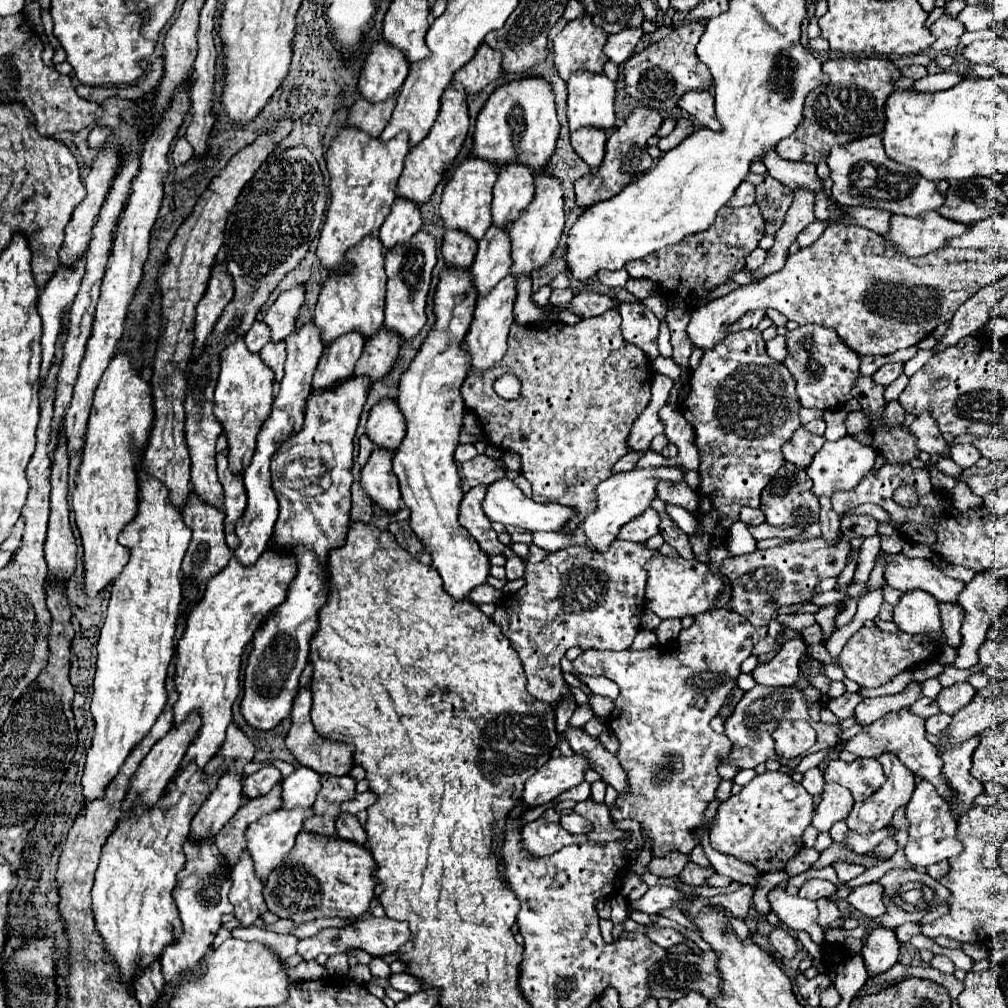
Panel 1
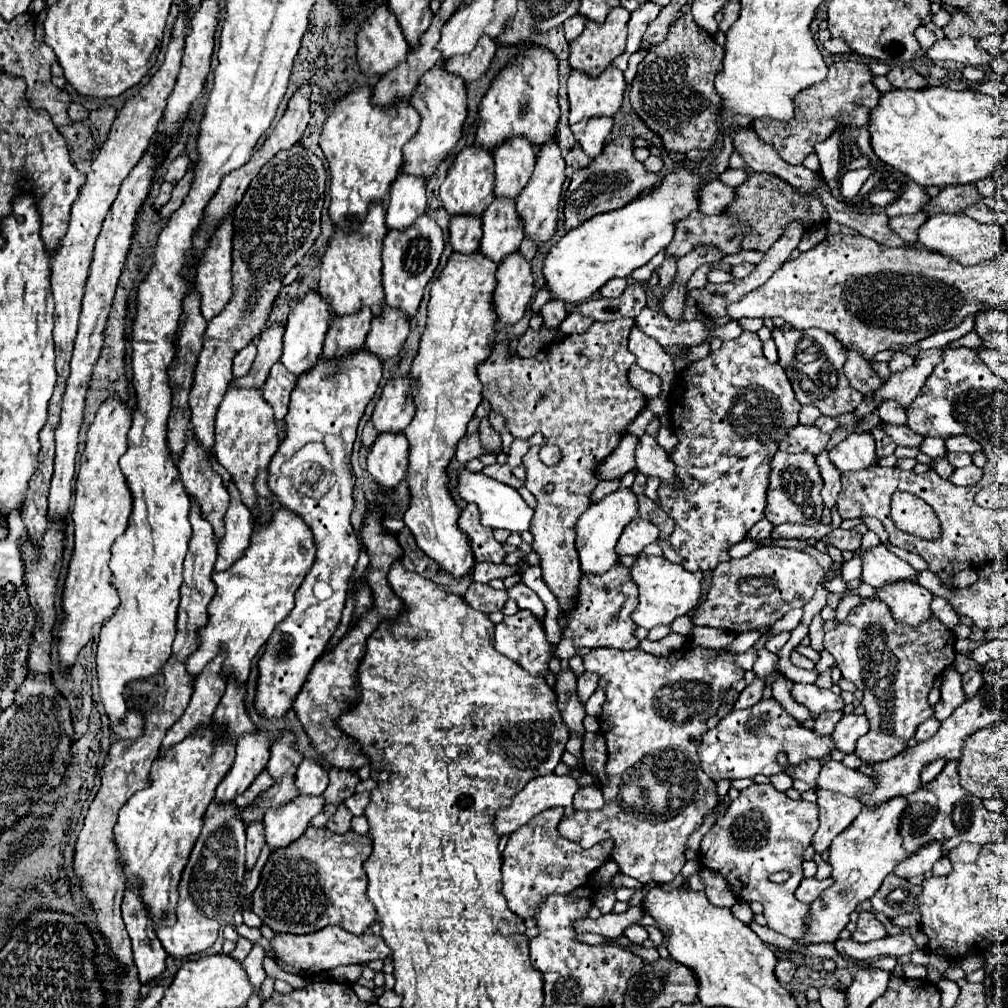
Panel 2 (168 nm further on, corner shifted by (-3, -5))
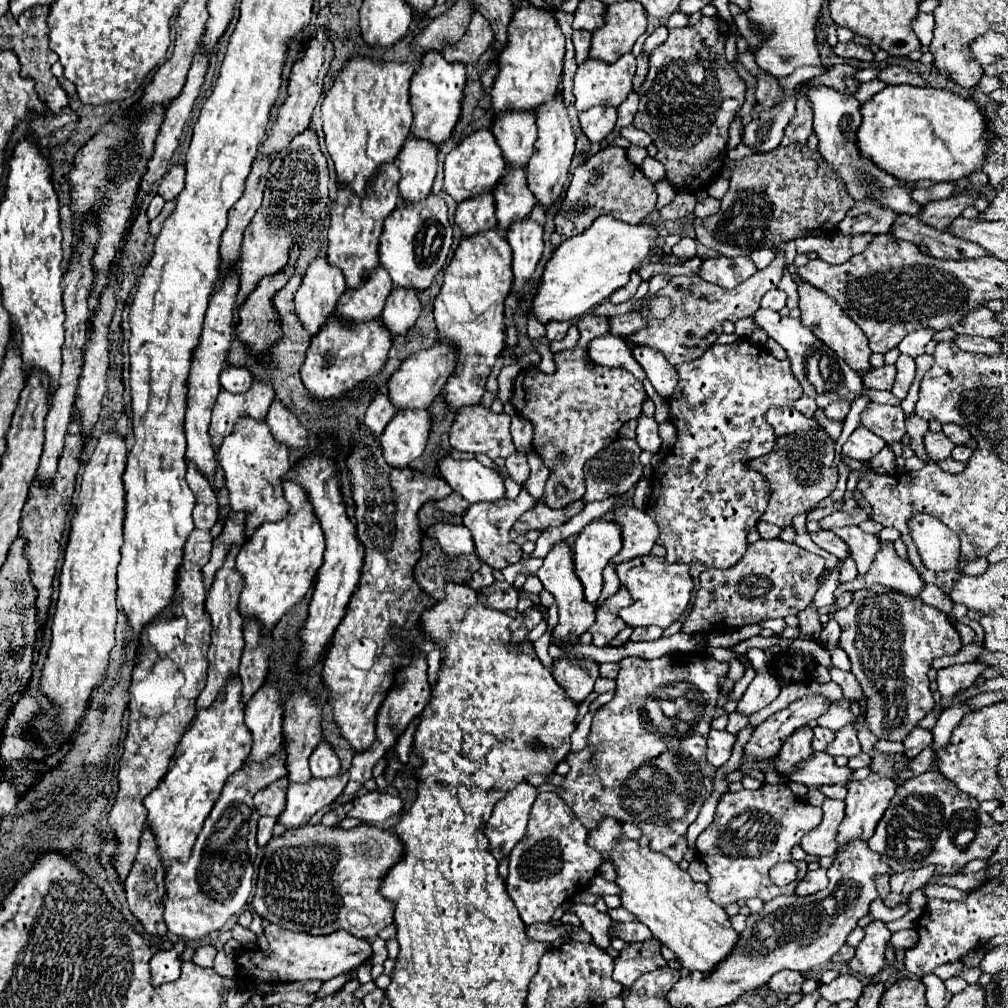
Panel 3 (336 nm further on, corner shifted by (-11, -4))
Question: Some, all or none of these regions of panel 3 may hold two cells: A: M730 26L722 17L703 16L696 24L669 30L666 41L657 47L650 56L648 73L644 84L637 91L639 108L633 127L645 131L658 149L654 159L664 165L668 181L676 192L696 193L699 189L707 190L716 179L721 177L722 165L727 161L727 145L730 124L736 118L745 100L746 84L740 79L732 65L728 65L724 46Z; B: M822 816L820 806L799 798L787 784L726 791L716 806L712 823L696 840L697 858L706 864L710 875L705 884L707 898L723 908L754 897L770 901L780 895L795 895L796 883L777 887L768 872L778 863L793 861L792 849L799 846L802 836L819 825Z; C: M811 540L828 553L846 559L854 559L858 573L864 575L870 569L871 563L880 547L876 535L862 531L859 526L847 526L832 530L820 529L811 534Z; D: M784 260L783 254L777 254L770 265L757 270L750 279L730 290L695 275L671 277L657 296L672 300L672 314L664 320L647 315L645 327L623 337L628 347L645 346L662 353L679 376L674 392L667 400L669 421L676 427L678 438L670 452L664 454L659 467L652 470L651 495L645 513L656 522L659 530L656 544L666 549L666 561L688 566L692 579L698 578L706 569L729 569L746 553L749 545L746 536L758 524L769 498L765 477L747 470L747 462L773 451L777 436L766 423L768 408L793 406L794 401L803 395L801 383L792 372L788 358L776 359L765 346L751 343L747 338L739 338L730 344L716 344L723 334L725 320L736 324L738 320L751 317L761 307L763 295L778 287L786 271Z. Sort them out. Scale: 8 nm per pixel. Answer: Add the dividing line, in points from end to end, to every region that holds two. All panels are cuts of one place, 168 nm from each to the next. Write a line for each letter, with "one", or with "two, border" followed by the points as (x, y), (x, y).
A: one
B: one
C: two, border (830, 530), (846, 545), (848, 556)
D: two, border (715, 344), (711, 344), (696, 358), (673, 365)

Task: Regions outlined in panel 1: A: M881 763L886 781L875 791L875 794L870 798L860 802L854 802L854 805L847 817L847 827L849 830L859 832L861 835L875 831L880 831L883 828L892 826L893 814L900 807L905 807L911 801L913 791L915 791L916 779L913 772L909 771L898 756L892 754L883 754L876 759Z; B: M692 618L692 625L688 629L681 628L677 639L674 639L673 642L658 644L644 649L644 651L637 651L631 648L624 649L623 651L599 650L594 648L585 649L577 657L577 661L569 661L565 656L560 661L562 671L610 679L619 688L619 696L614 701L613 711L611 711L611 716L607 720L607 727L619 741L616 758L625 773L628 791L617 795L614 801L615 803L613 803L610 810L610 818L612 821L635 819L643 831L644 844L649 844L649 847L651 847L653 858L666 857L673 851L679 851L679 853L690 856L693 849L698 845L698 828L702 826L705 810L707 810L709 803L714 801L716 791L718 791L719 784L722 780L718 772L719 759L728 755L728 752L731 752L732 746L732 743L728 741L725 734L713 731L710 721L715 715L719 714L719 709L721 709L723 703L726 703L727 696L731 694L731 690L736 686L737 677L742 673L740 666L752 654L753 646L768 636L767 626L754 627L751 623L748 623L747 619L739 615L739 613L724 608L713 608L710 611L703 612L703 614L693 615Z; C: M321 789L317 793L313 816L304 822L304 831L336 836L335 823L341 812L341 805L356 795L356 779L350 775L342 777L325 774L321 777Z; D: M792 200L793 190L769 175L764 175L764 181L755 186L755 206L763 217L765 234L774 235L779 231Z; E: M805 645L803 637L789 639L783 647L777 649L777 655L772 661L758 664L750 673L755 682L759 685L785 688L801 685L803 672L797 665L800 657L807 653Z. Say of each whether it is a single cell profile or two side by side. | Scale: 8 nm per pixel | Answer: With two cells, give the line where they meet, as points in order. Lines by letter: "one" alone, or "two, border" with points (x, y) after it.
A: one
B: one
C: one
D: one
E: one

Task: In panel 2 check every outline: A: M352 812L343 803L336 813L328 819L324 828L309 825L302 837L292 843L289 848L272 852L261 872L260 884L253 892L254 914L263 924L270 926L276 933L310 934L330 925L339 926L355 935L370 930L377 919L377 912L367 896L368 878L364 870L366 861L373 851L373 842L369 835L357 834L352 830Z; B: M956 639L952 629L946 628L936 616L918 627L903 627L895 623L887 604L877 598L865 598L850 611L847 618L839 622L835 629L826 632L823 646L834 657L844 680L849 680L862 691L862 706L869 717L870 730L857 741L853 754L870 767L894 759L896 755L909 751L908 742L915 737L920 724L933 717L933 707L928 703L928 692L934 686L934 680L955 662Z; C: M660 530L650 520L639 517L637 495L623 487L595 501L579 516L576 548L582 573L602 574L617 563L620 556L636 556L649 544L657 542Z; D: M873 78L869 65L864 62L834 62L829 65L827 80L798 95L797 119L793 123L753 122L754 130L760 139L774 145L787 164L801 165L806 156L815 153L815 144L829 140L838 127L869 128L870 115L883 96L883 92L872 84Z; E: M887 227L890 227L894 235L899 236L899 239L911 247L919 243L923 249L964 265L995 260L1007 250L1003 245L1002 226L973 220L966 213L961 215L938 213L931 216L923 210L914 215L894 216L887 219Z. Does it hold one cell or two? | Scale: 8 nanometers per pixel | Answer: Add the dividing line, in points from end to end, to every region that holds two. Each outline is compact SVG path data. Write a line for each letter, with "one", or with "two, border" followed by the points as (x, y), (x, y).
A: two, border (325, 827), (335, 833), (352, 831)
B: one
C: two, border (638, 518), (633, 519), (621, 531), (614, 546), (614, 551), (618, 556)
D: one
E: two, border (929, 215), (917, 229), (917, 242)

